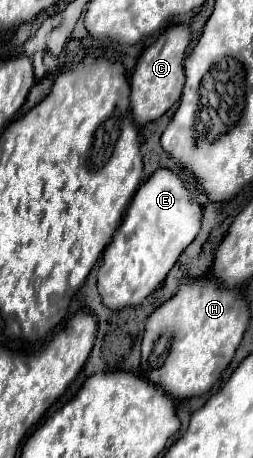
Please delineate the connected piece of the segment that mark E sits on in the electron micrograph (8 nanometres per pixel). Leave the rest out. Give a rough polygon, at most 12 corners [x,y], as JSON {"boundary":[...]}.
{"boundary":[[170,169],[136,191],[106,247],[98,291],[140,305],[200,231]]}

